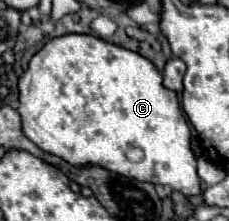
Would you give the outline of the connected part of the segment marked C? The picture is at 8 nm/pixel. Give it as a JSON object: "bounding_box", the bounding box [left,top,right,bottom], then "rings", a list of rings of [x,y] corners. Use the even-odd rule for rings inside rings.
{"bounding_box":[19,34,201,196],"rings":[[[65,34],[65,36],[57,36],[53,40],[49,40],[39,52],[35,52],[35,56],[31,58],[29,62],[29,68],[23,72],[23,76],[19,78],[19,114],[21,114],[21,124],[23,124],[23,134],[33,142],[37,144],[43,152],[47,154],[53,154],[53,156],[59,156],[63,158],[65,162],[77,166],[77,168],[89,168],[89,166],[101,166],[109,172],[115,172],[119,176],[125,176],[125,178],[135,178],[139,182],[151,182],[151,184],[161,184],[161,186],[173,186],[175,190],[191,196],[191,194],[201,194],[201,186],[199,186],[199,176],[197,176],[197,162],[193,158],[193,152],[189,148],[189,138],[191,138],[191,130],[189,130],[189,124],[181,112],[181,106],[179,106],[179,98],[173,90],[165,88],[163,86],[163,74],[155,68],[155,64],[141,56],[139,52],[133,52],[133,50],[127,50],[123,46],[117,46],[117,44],[111,44],[111,42],[105,42],[97,36],[91,36],[91,34]],[[127,148],[141,148],[143,150],[143,160],[139,162],[129,162],[125,158],[125,152]]]}

